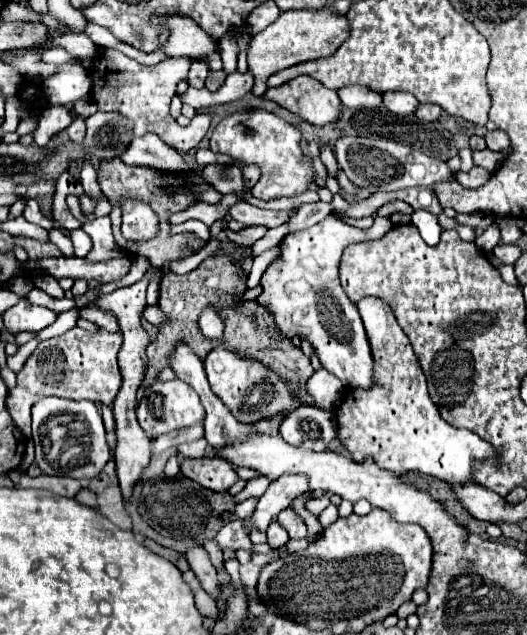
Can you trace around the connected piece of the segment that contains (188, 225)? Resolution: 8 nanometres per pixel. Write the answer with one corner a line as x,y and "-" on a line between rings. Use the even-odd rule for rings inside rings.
188,220
185,224
172,226
171,234
175,235
183,232
193,232
193,234
201,236
203,240
209,240
209,228
199,220

